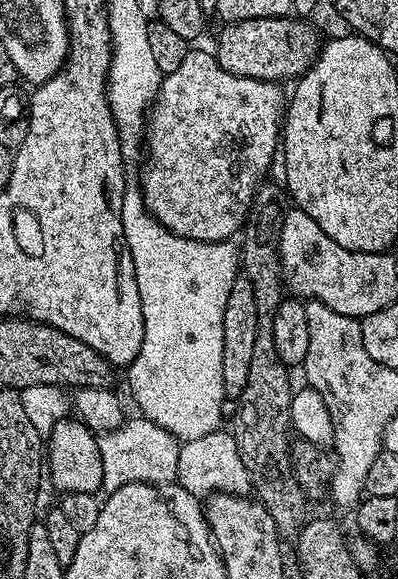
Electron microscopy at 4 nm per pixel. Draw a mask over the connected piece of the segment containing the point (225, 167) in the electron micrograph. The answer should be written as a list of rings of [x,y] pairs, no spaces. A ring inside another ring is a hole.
[[[192,49],[184,57],[184,62],[172,73],[168,73],[164,76],[162,80],[162,87],[158,91],[158,97],[156,102],[151,106],[148,112],[148,134],[145,136],[144,143],[148,148],[150,147],[150,164],[146,167],[146,172],[142,175],[142,180],[140,180],[140,186],[142,188],[142,196],[146,202],[146,207],[150,211],[150,214],[154,216],[156,221],[160,221],[160,225],[164,225],[171,231],[173,235],[179,235],[180,237],[188,237],[189,239],[195,239],[196,241],[204,241],[205,243],[224,243],[233,240],[235,236],[241,232],[242,228],[246,225],[246,217],[250,213],[250,206],[254,200],[254,194],[258,188],[259,183],[263,182],[267,178],[266,170],[274,163],[274,154],[277,156],[280,151],[280,136],[282,133],[282,128],[284,126],[284,116],[286,113],[286,108],[288,106],[288,95],[287,92],[282,92],[283,88],[277,83],[266,83],[263,79],[240,79],[237,75],[228,73],[224,68],[219,65],[217,58],[213,54],[210,55],[206,51],[198,51],[198,49]]]

